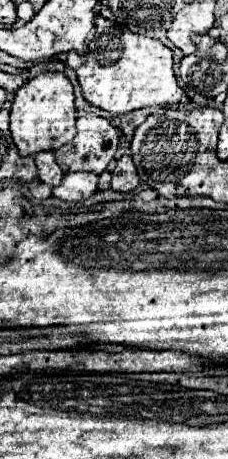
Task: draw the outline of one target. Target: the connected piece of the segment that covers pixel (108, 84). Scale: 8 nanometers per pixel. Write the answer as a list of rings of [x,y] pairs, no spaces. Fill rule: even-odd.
[[[97,16],[95,28],[97,36],[89,44],[89,54],[67,54],[67,66],[75,70],[81,92],[89,104],[119,116],[145,106],[177,104],[185,96],[173,74],[173,54],[163,42],[133,34],[129,28],[101,16]]]

